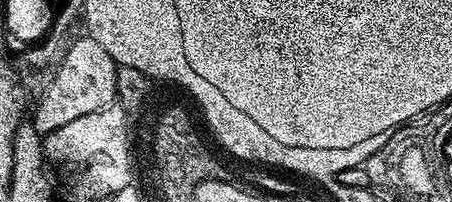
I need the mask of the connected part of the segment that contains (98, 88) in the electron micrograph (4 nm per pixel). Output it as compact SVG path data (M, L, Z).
M80 35L73 45L64 52L58 71L42 93L35 111L31 113L31 123L42 137L57 131L60 127L114 104L117 92L118 66L95 39Z

